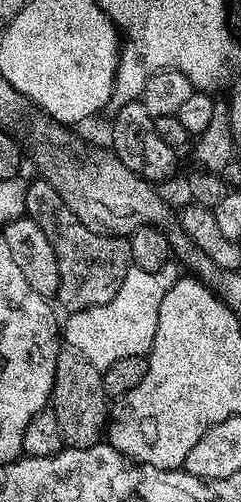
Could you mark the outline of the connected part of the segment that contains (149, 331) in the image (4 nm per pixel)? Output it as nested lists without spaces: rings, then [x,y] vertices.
[[[174,260],[164,264],[164,268],[156,268],[156,272],[144,272],[144,268],[131,265],[130,271],[124,276],[124,284],[120,284],[120,292],[116,292],[108,304],[76,310],[67,317],[70,319],[64,322],[65,345],[88,359],[98,371],[106,370],[121,358],[149,355],[150,346],[158,334],[156,320],[160,300],[164,300],[168,288],[172,288],[179,277],[180,266]]]

